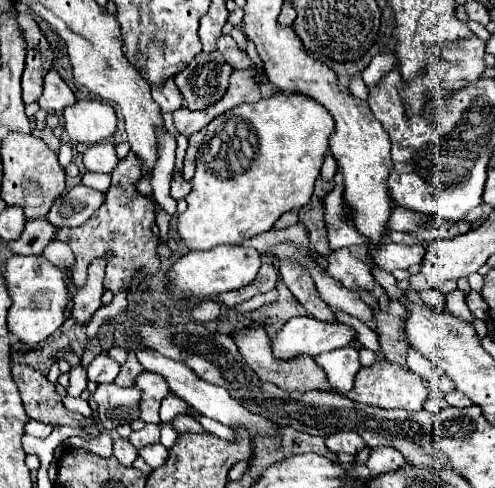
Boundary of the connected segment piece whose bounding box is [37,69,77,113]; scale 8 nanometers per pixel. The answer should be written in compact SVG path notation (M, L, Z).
M51 69L45 77L45 89L43 89L43 95L39 97L39 107L43 111L49 111L49 113L55 113L55 111L61 111L63 107L75 103L75 95L73 91L65 85L65 81L59 77L59 73L55 69Z

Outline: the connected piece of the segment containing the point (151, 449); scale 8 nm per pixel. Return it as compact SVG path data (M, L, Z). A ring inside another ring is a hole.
M161 443L143 447L143 449L139 451L139 455L141 455L141 457L145 459L145 463L151 465L153 469L157 469L159 465L163 465L163 463L169 459L169 453L167 453L167 449L165 449Z

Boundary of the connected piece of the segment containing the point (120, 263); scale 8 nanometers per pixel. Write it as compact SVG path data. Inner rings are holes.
M129 151L129 155L119 161L117 169L111 175L113 175L113 181L105 195L105 203L83 225L59 227L55 233L55 239L67 243L75 253L75 267L73 267L73 285L75 287L83 287L83 283L87 279L89 263L97 257L105 257L105 251L111 251L113 259L109 259L109 265L107 265L105 285L107 285L107 289L111 289L117 295L121 289L127 291L135 273L151 275L159 269L161 261L155 251L155 245L159 243L159 239L153 235L151 227L153 227L155 215L161 207L155 199L145 197L137 191L137 183L145 175L143 175L143 163L139 163L139 157L133 151Z

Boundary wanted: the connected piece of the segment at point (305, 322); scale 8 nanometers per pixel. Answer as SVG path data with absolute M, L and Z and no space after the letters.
M293 317L271 337L273 355L279 361L293 357L317 357L325 351L347 347L355 331L343 323L321 323L313 317Z

